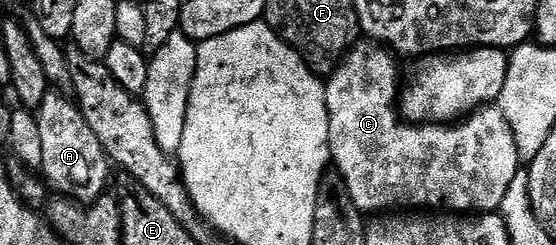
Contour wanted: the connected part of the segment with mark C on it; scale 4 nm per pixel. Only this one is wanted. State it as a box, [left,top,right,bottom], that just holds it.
[325,40,521,212]

